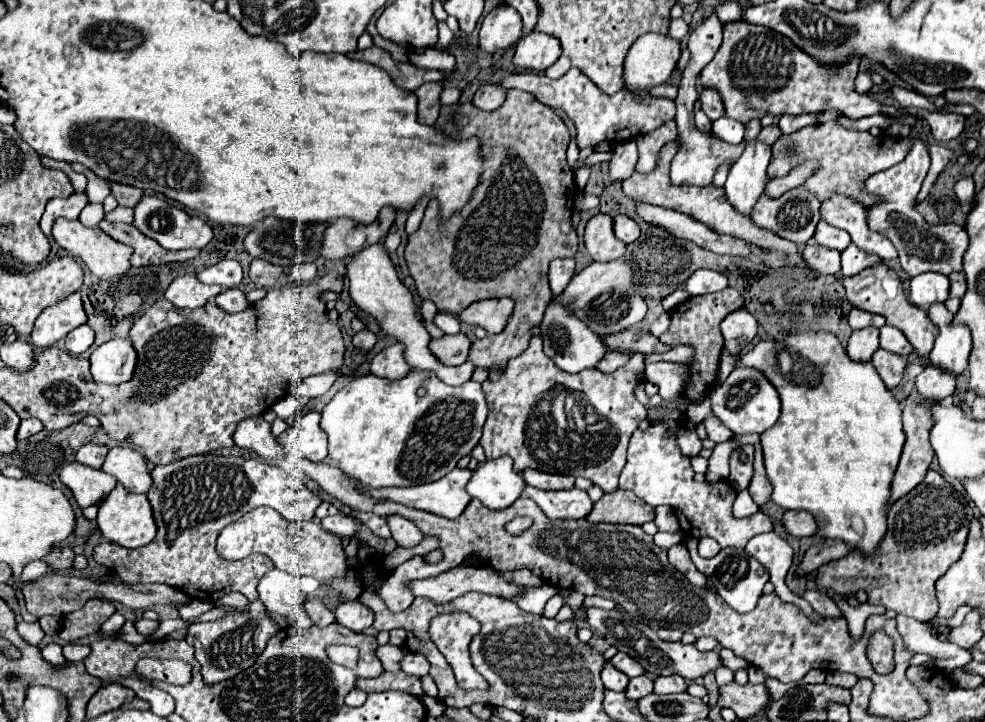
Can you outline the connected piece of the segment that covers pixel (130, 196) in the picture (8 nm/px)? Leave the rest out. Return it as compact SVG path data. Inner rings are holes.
M112 184L112 196L118 200L120 206L128 206L128 208L134 208L140 198L144 196L142 190L138 188L132 188L132 186L124 186L124 184Z

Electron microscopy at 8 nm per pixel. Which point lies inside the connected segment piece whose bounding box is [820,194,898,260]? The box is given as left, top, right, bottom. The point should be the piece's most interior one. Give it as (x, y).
(840, 210)

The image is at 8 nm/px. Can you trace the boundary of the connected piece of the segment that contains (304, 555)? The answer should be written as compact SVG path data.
M256 508L248 512L244 518L228 524L220 532L216 550L222 558L228 558L228 560L240 560L240 558L246 558L248 554L264 554L274 562L276 568L286 570L294 576L302 576L302 574L316 576L328 588L332 606L338 606L336 592L332 590L332 580L346 576L346 570L348 570L346 554L340 544L340 538L324 532L322 526L316 522L296 524L296 522L288 522L286 518L280 518L280 514L276 514L276 510L272 508Z

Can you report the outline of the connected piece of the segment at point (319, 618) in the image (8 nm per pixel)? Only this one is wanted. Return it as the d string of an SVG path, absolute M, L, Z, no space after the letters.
M308 598L304 608L316 626L328 626L334 622L334 612L320 598Z

